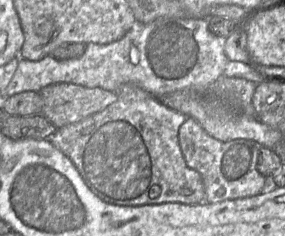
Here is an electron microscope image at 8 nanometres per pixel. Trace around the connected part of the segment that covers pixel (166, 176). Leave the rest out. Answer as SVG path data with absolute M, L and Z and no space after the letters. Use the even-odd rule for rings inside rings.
M134 84L123 85L117 95L117 101L102 111L57 128L49 137L50 142L73 162L90 190L109 204L142 206L207 203L202 176L188 167L179 145L179 128L187 116L163 105L156 97Z

